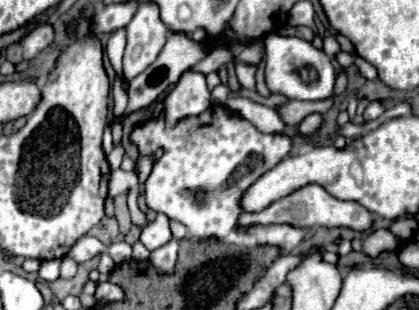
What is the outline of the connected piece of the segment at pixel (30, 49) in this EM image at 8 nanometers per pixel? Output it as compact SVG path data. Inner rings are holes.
M48 22L38 24L24 40L22 40L22 50L24 50L24 58L32 60L34 56L38 56L46 46L50 46L54 40L54 28Z

